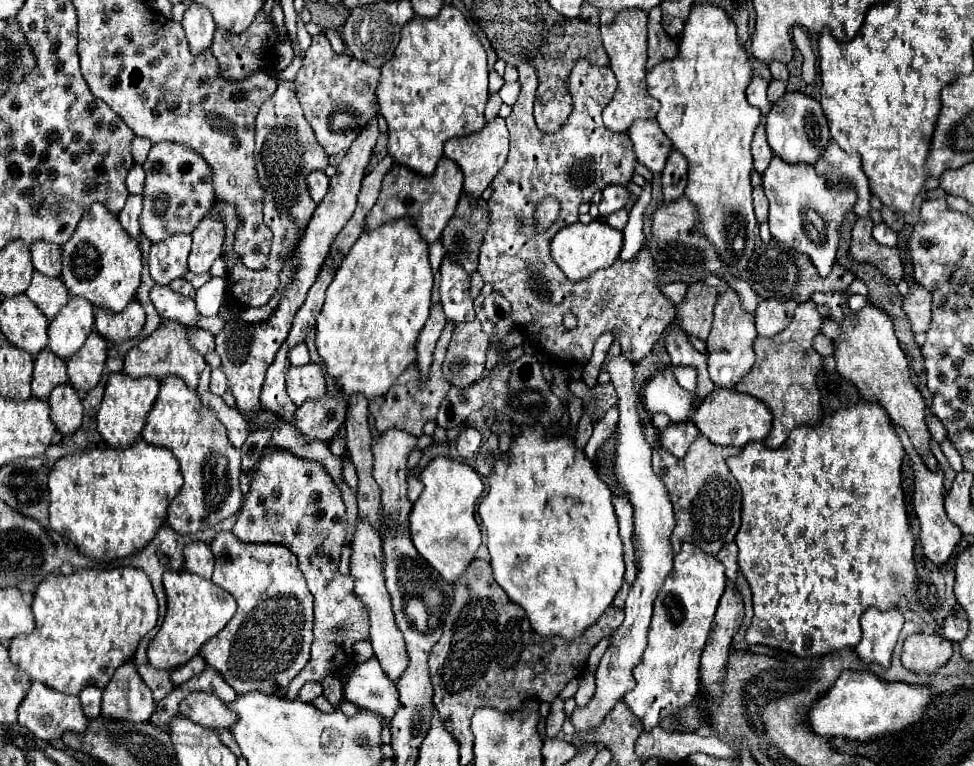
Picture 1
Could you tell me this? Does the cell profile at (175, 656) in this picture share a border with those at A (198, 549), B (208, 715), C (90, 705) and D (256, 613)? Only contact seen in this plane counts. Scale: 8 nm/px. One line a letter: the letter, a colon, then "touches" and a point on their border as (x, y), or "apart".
A: touches (196, 574)
B: apart
C: apart
D: touches (229, 620)

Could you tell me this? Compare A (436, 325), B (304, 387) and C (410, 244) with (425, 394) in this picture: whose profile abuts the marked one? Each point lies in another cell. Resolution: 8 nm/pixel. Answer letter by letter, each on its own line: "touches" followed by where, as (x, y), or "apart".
A: touches (433, 357)
B: apart
C: touches (393, 384)

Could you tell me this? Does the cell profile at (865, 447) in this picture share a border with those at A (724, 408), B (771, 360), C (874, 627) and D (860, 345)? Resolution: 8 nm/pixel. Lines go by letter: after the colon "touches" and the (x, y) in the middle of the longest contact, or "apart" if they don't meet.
A: touches (751, 442)
B: touches (790, 433)
C: touches (862, 615)
D: touches (880, 406)

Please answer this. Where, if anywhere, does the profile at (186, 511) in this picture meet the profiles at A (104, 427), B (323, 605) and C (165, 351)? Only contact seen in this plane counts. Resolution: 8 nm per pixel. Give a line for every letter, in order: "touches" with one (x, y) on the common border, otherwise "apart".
A: touches (150, 409)
B: touches (240, 507)
C: touches (179, 379)

